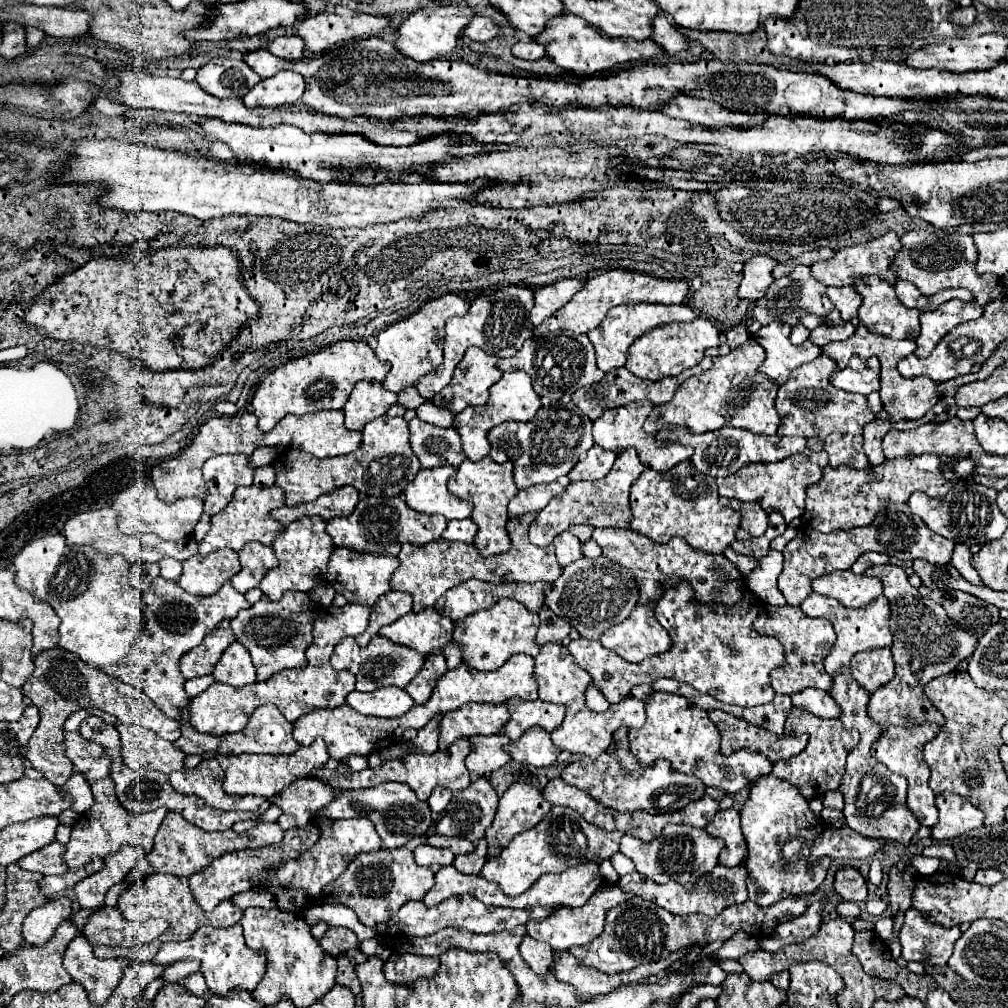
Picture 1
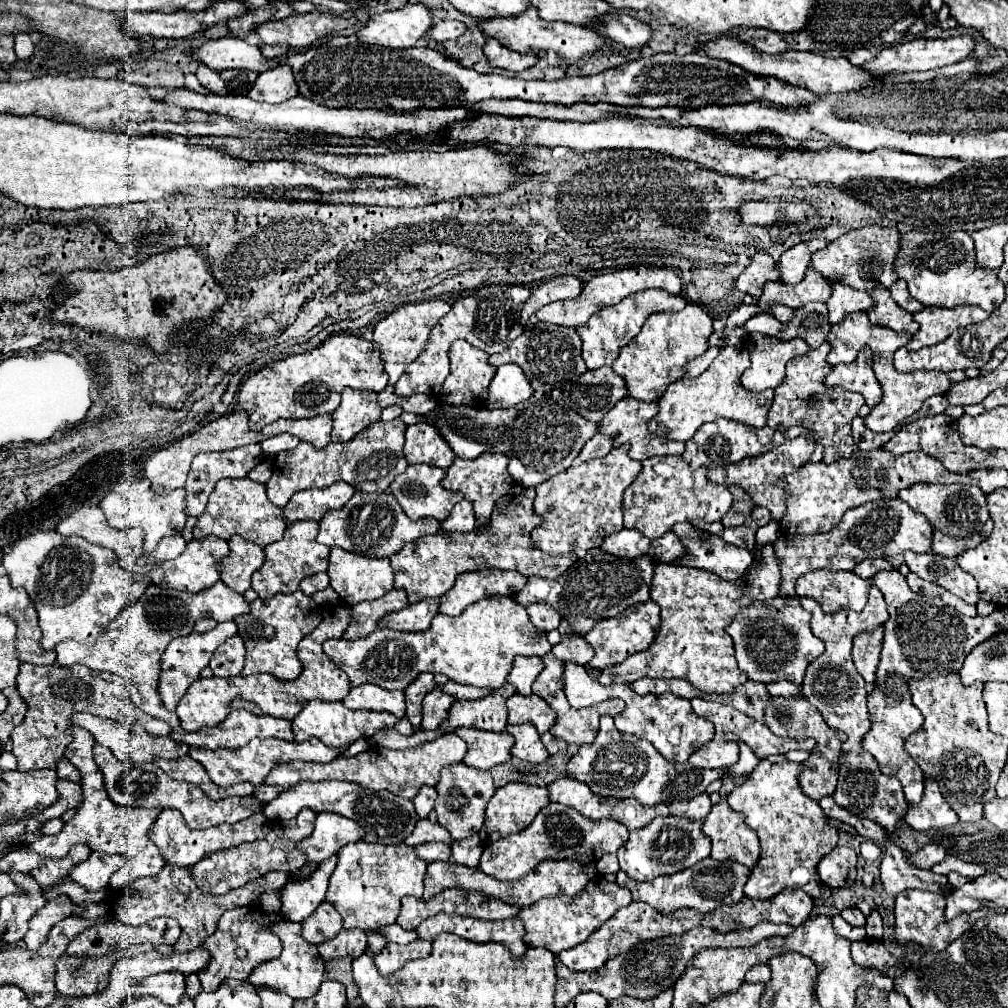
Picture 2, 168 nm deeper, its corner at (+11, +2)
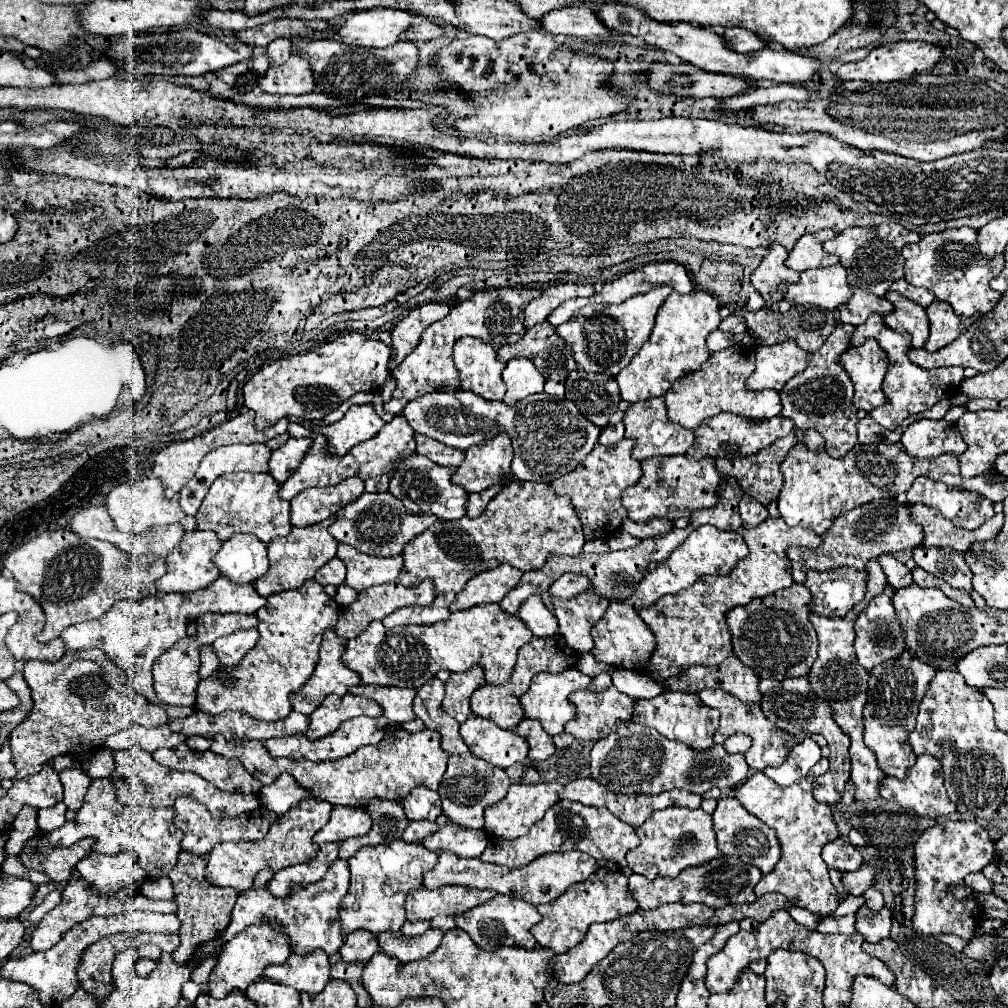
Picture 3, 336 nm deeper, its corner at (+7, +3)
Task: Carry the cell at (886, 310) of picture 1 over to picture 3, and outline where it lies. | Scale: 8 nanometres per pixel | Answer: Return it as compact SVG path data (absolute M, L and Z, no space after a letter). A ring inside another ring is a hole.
M887 292L885 298L895 306L895 310L885 316L885 324L889 324L889 328L895 328L897 332L909 332L913 338L911 344L915 348L921 348L929 336L929 318L925 308L903 298L899 292Z

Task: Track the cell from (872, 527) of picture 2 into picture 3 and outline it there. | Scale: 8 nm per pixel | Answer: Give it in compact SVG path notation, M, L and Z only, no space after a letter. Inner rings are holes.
M893 498L871 500L865 506L849 510L837 518L833 528L823 536L819 548L789 548L787 556L791 562L791 574L797 584L805 582L809 570L825 572L839 566L851 566L863 570L869 560L891 554L905 548L917 548L923 544L923 528L911 516L911 506L907 502L897 502Z

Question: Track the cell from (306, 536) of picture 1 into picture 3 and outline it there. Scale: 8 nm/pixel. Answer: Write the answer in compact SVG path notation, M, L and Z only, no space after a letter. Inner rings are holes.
M319 522L319 524L307 526L307 528L293 528L289 532L289 536L269 542L267 552L269 552L271 566L269 566L267 574L263 574L259 580L255 580L255 590L267 598L267 596L273 596L277 592L299 588L307 580L311 580L315 576L315 572L323 564L333 560L337 554L337 542L327 532L327 526L329 526L329 522Z

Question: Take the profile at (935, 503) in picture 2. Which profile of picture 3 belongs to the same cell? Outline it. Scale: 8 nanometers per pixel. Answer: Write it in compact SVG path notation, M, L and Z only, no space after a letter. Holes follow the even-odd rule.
M917 478L907 492L909 504L925 504L939 510L955 526L975 530L993 516L993 502L981 494L949 488L947 484L929 478Z

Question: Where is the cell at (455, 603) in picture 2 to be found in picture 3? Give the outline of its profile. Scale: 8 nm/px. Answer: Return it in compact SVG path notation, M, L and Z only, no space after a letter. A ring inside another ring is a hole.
M509 564L491 568L487 572L473 576L465 584L465 588L457 594L455 602L451 604L451 612L467 610L471 606L485 604L485 602L501 602L505 594L521 582L521 576L523 572Z

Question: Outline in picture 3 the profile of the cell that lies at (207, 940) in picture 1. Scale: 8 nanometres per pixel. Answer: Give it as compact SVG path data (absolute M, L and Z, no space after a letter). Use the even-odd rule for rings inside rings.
M263 920L263 924L259 926L247 926L233 940L223 944L217 964L209 976L209 994L213 998L225 998L233 988L245 990L249 984L253 984L253 980L261 978L265 966L283 964L289 954L289 936L281 932L277 926L271 926L269 920Z

